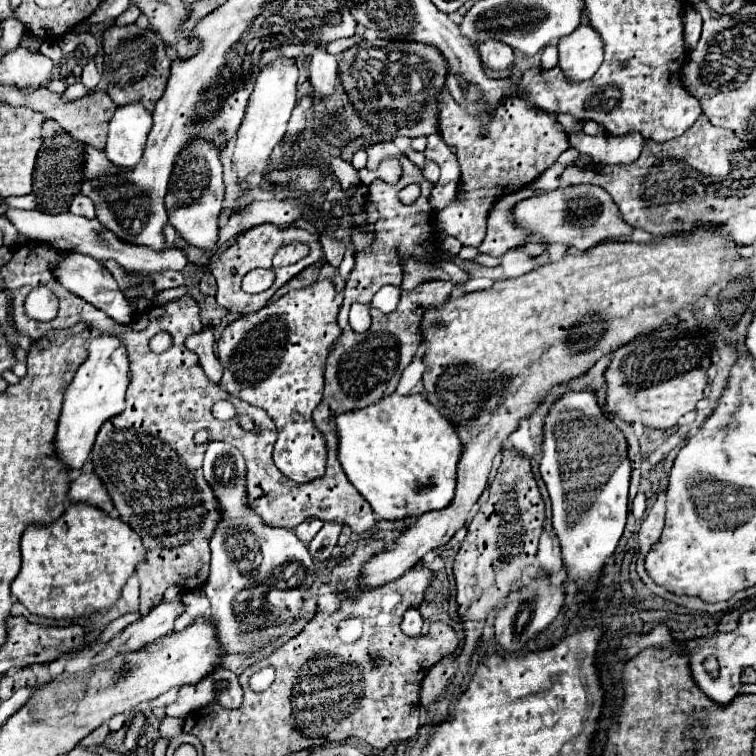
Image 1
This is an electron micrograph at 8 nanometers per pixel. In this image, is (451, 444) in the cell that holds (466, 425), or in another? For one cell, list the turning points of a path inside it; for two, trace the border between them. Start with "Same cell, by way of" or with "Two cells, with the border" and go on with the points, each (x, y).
Two cells, with the border (453, 499), (456, 491), (458, 464), (463, 454), (463, 442), (453, 424), (450, 424), (450, 421), (439, 413), (439, 410), (424, 394)

